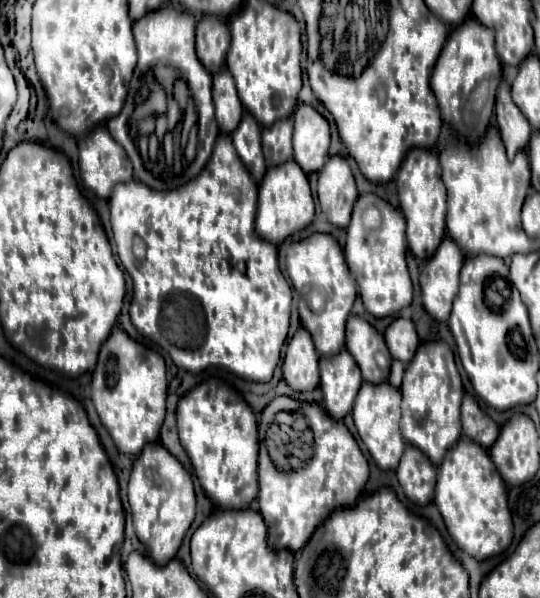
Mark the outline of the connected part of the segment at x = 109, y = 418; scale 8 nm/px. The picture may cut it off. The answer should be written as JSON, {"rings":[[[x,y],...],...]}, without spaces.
{"rings":[[[116,326],[102,344],[92,374],[92,404],[122,454],[136,456],[146,444],[158,442],[160,426],[166,416],[166,366],[162,356],[134,342]]]}

